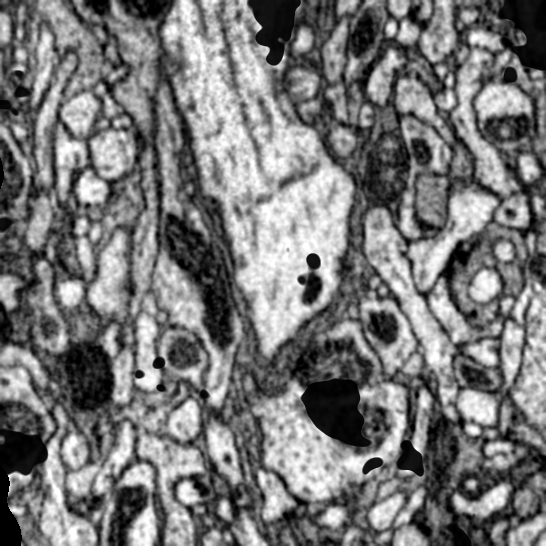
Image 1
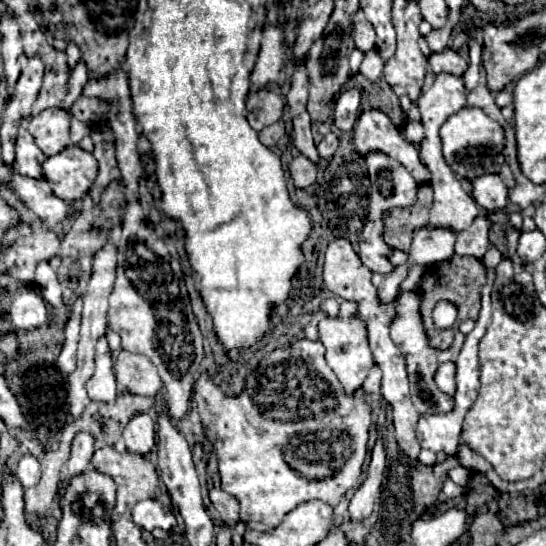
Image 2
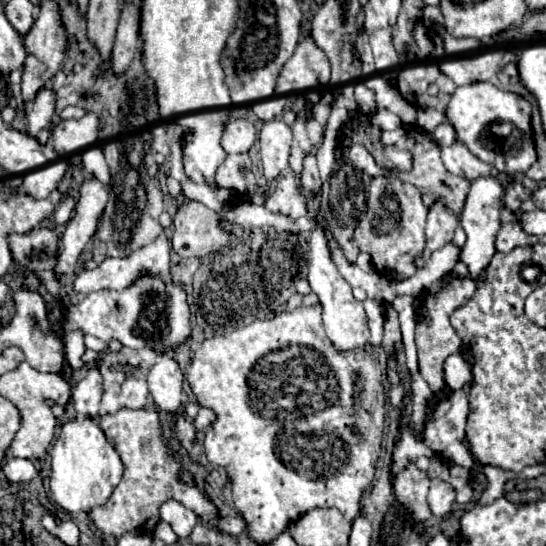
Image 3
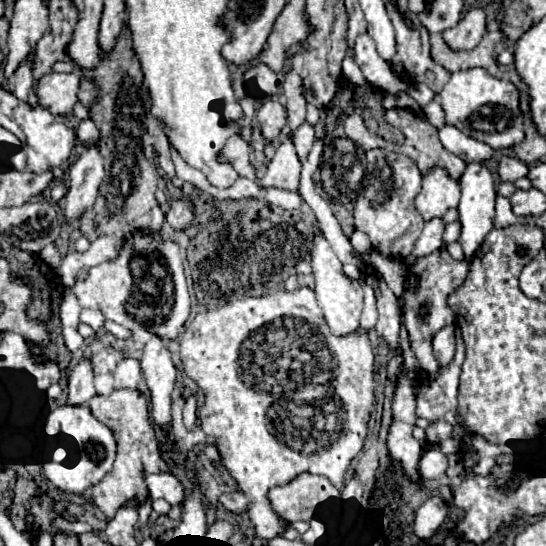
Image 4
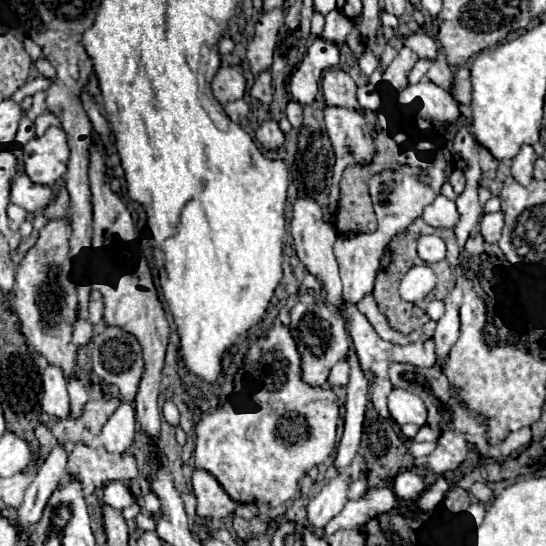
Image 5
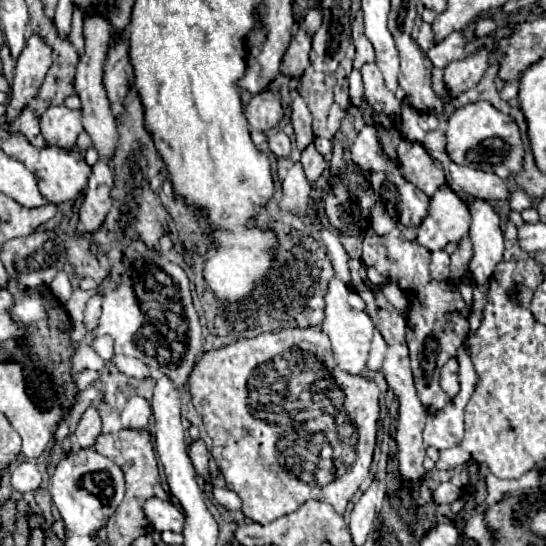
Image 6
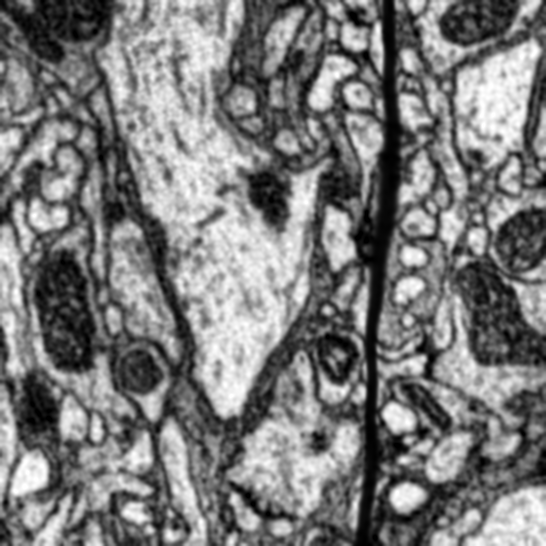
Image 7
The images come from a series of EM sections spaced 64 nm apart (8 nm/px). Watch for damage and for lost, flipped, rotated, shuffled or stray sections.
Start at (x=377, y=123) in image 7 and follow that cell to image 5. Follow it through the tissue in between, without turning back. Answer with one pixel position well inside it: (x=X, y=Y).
(x=351, y=140)

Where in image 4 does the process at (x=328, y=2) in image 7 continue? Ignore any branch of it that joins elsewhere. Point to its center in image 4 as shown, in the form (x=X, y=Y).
(x=358, y=24)

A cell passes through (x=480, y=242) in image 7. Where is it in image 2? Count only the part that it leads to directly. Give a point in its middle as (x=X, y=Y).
(x=532, y=244)

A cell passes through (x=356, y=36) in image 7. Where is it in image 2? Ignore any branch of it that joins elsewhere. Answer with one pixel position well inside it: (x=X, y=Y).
(x=372, y=69)

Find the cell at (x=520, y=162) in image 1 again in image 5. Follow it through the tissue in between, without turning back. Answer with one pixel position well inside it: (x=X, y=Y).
(x=458, y=178)

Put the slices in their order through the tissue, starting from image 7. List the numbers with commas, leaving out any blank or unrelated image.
7, 5, 1, 2, 6, 4, 3

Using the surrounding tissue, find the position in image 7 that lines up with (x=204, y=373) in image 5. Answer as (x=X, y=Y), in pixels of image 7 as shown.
(x=228, y=390)

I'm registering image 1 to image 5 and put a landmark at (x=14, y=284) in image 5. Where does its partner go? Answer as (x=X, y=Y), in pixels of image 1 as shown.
(x=84, y=280)

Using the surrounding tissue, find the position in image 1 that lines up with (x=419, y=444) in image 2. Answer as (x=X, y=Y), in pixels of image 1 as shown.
(x=463, y=417)

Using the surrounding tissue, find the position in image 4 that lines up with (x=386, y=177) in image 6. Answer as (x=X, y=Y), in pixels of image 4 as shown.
(x=378, y=146)

